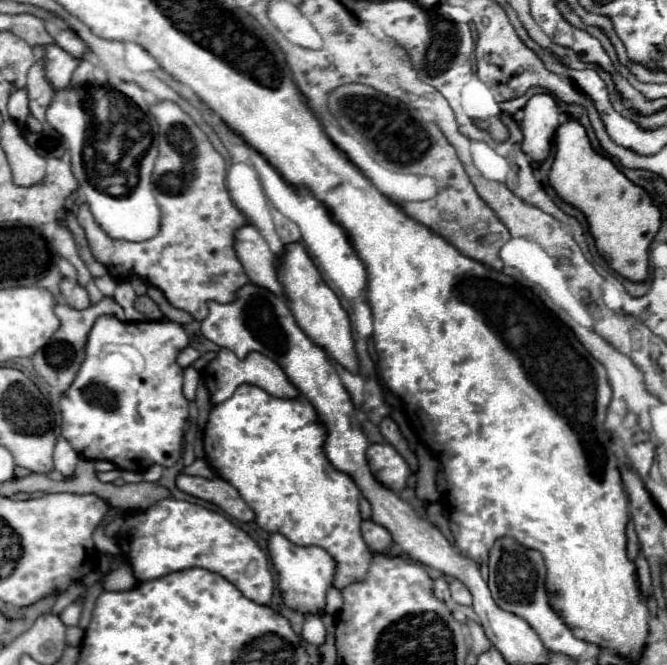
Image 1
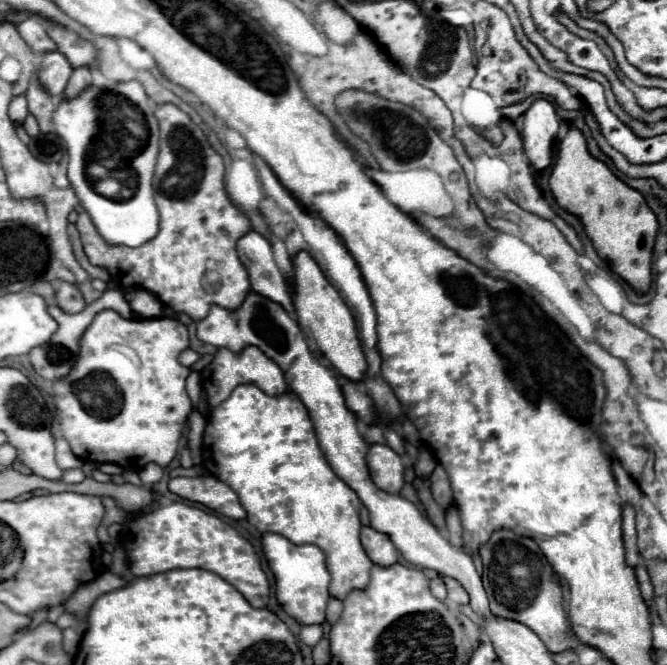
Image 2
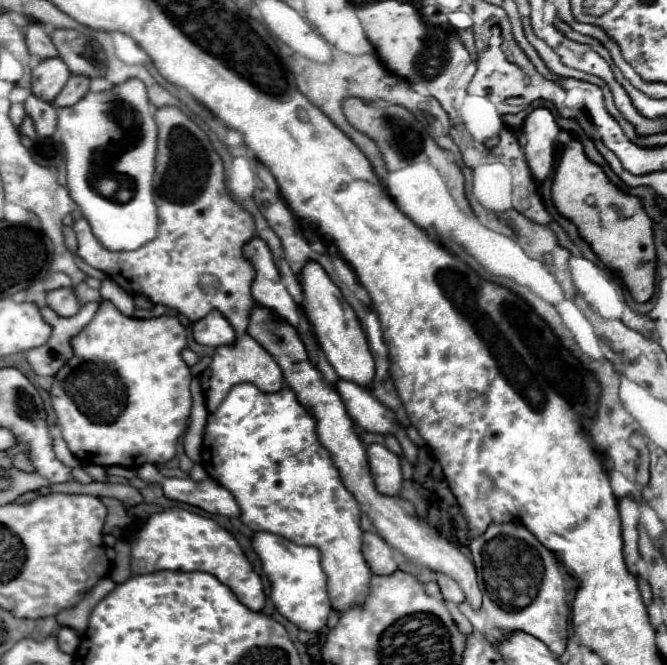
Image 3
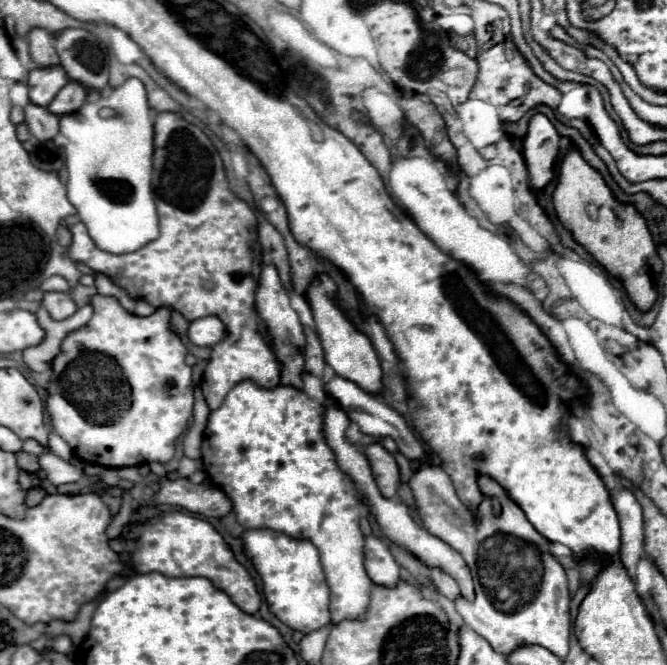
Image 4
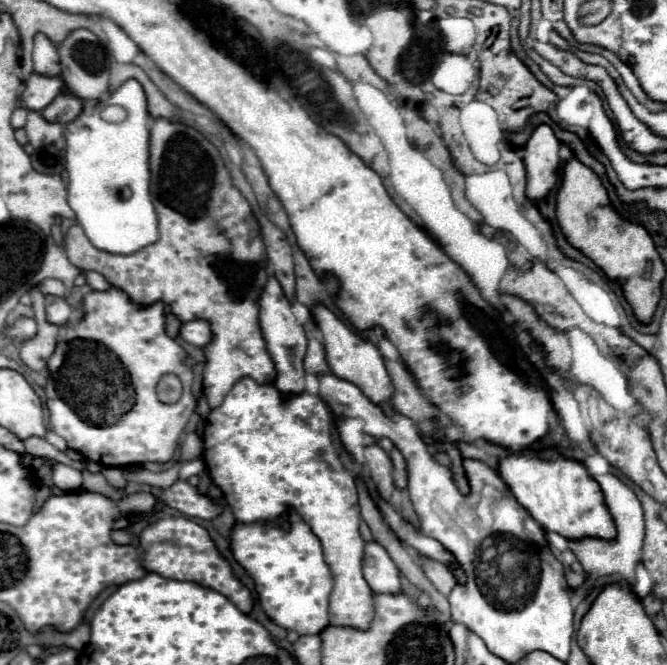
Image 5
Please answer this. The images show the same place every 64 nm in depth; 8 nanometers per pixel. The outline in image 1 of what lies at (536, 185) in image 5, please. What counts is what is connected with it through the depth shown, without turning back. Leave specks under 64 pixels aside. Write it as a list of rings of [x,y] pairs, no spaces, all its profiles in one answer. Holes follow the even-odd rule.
[[[534,94],[526,106],[522,108],[522,150],[534,160],[542,162],[548,156],[550,142],[556,134],[556,128],[560,126],[560,110],[556,106],[556,100],[550,94]]]

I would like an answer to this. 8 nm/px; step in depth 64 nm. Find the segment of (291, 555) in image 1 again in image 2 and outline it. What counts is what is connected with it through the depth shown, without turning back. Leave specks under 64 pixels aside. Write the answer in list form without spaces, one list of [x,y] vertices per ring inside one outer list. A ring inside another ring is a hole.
[[[264,534],[262,548],[270,570],[276,576],[276,596],[282,604],[284,612],[296,618],[300,624],[322,624],[326,618],[326,604],[328,604],[328,584],[330,572],[326,568],[326,556],[318,546],[306,544],[296,546],[280,534]]]

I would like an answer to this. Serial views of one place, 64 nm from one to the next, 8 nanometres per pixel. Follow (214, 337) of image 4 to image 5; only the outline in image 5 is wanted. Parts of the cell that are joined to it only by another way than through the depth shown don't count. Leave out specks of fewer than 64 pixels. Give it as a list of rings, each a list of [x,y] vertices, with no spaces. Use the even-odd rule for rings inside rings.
[[[192,320],[192,322],[186,322],[186,324],[182,324],[180,336],[182,336],[186,342],[202,348],[202,346],[206,346],[206,344],[212,340],[210,322],[208,322],[208,320]]]

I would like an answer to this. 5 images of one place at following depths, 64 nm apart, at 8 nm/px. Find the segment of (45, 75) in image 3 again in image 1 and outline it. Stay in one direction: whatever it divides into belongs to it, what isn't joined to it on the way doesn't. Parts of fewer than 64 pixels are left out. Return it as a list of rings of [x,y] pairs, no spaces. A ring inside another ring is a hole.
[[[48,44],[46,46],[46,78],[50,80],[50,84],[60,90],[66,88],[70,84],[72,72],[76,70],[76,66],[82,62],[80,58],[70,56],[70,52],[62,50],[58,44]]]

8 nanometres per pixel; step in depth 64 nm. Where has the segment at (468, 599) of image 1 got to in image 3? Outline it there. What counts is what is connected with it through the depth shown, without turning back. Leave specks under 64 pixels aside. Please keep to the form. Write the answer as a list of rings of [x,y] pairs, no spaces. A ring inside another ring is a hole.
[[[436,574],[436,578],[438,578],[438,584],[440,584],[440,590],[442,590],[444,600],[454,602],[454,604],[462,604],[466,600],[462,588],[452,578],[448,578],[446,574]]]

